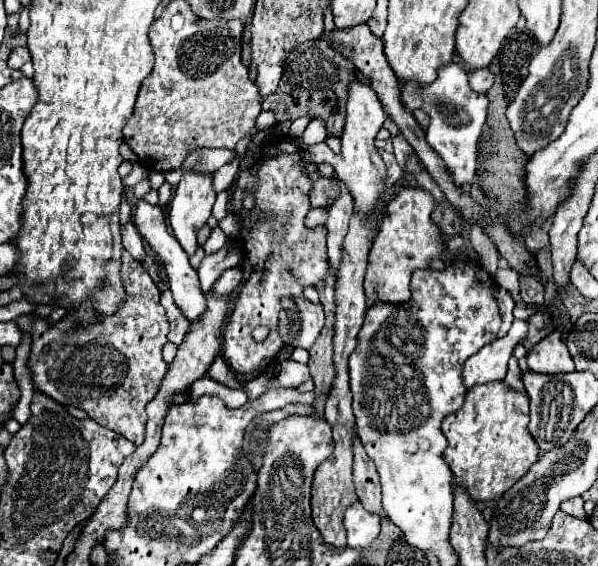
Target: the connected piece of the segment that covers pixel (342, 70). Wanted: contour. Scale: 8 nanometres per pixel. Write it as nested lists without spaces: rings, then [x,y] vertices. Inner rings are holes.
[[[313,40],[297,46],[283,70],[279,88],[271,98],[263,100],[263,110],[275,110],[277,122],[295,120],[299,116],[323,118],[327,122],[329,136],[341,136],[345,124],[345,100],[349,96],[349,84],[355,80],[355,66],[345,58],[331,42]]]

